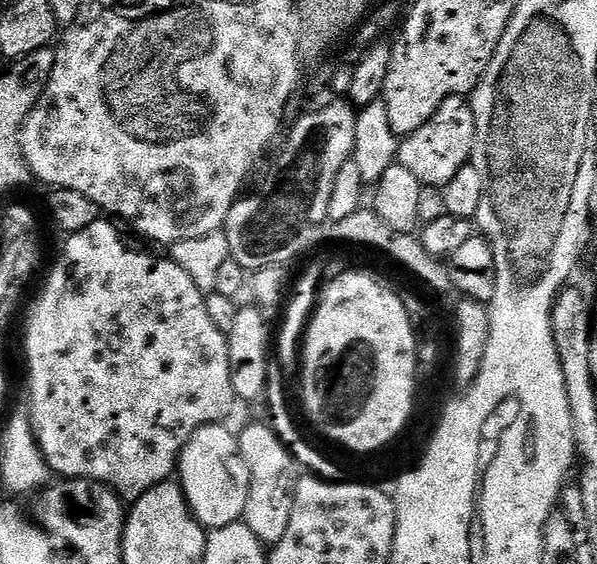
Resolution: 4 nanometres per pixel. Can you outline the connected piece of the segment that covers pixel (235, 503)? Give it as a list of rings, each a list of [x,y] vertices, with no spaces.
[[[223,423],[207,424],[196,429],[186,442],[186,446],[180,452],[178,465],[178,483],[188,503],[188,508],[194,514],[194,518],[205,530],[221,528],[237,523],[243,517],[246,510],[246,498],[250,494],[250,470],[246,470],[246,458],[242,458],[240,442],[235,431],[224,428]]]

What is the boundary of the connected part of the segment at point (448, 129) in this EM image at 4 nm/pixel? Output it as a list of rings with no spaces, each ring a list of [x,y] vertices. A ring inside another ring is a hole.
[[[460,94],[448,96],[446,102],[438,106],[430,122],[399,141],[398,162],[406,166],[406,170],[410,170],[410,174],[414,174],[414,178],[418,178],[421,184],[443,189],[450,178],[454,178],[454,174],[458,174],[458,170],[471,161],[475,137],[471,103]]]

